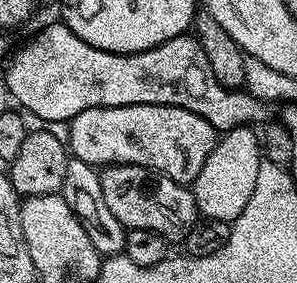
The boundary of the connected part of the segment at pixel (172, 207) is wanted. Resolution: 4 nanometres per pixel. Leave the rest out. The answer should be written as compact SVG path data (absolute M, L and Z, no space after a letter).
M118 163L111 167L100 168L101 184L103 185L103 201L107 201L107 209L119 217L119 221L126 229L151 229L151 233L159 233L163 238L170 241L184 240L185 235L193 224L198 222L197 206L192 190L186 184L171 181L171 177L161 175L150 167L140 167L130 163Z

